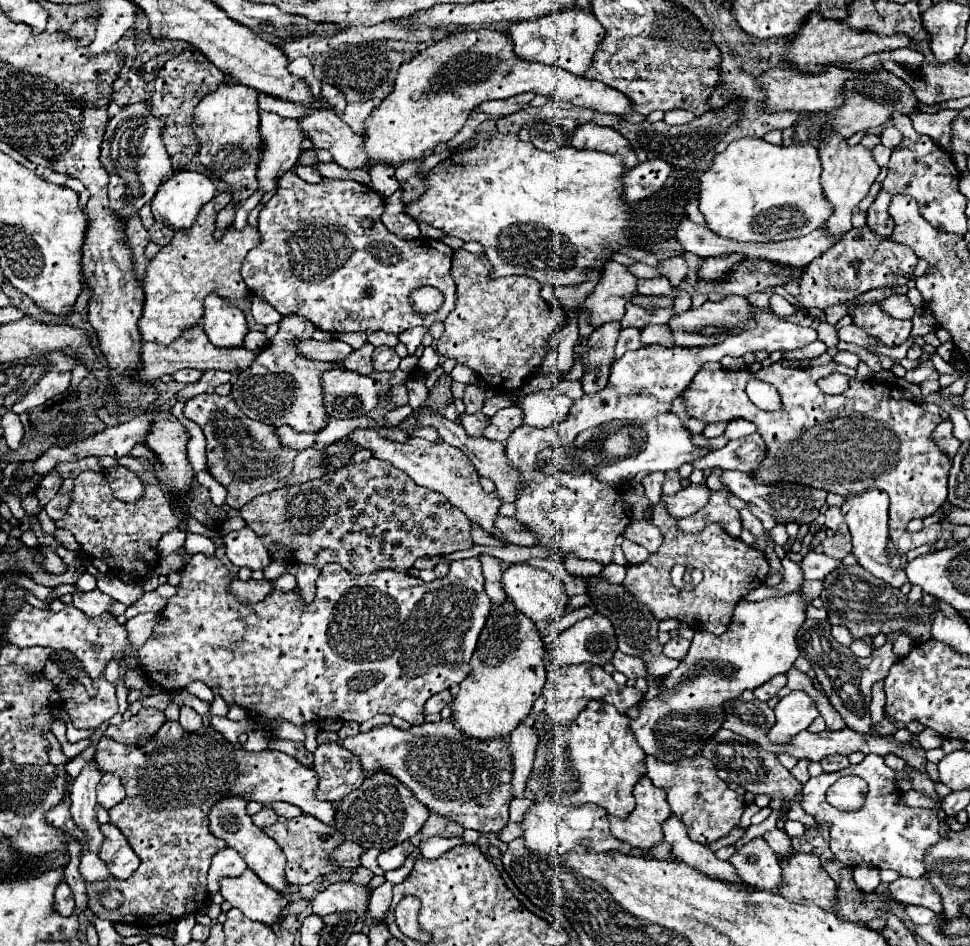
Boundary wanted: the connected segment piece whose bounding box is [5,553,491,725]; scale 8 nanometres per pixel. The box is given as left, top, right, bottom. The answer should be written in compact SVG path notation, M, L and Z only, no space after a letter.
M201 553L193 555L189 559L189 563L185 565L185 569L181 571L179 593L169 599L169 603L165 607L165 613L159 615L151 637L145 641L145 645L141 649L131 649L129 637L127 637L127 629L123 625L119 625L113 615L105 613L101 617L87 617L79 609L75 609L73 605L67 605L63 611L53 613L53 611L37 609L33 605L25 603L13 615L13 619L7 621L7 633L5 635L7 635L9 643L13 643L17 647L39 645L39 647L49 647L49 649L69 649L83 663L83 667L85 667L85 671L87 671L87 675L91 679L103 677L105 667L109 665L109 661L117 661L119 665L125 665L129 671L131 669L139 669L139 671L143 669L143 673L165 691L171 691L171 689L173 691L181 691L193 681L203 681L209 689L217 687L219 695L225 699L225 703L229 707L231 705L239 705L239 707L247 709L251 717L261 715L261 717L271 719L271 721L289 721L293 725L305 725L305 723L317 723L317 721L323 721L323 719L341 719L341 721L363 723L363 721L371 719L377 713L387 713L387 715L397 715L397 717L405 719L411 725L421 725L425 721L425 713L423 713L425 701L431 695L435 695L435 693L439 693L443 689L451 689L453 685L459 685L471 673L469 659L471 659L471 655L475 651L479 633L481 633L481 629L485 625L485 619L489 615L489 609L491 609L491 601L489 601L487 593L483 593L483 573L481 573L481 561L477 557L465 559L465 561L453 561L449 573L443 579L435 579L429 584L420 578L411 576L409 573L397 573L397 571L377 571L377 573L371 573L371 575L353 575L353 573L347 573L341 565L331 563L331 565L325 565L325 569L321 571L321 579L317 581L315 599L309 605L305 605L301 601L301 597L297 595L297 589L293 589L293 591L273 591L263 601L249 605L249 603L239 601L233 593L229 593L229 583L231 581L233 581L231 571L217 557L205 557Z

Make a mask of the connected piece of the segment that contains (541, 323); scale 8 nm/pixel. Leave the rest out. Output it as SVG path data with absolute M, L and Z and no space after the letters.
M465 249L455 251L451 275L457 283L457 305L445 319L445 333L439 339L437 351L443 357L455 359L457 363L473 369L481 377L481 381L485 381L493 389L515 391L541 367L543 357L551 349L549 339L567 321L567 315L563 309L551 307L541 299L541 283L533 281L531 277L493 277L491 271L493 267L489 265L489 259L485 259L485 255L473 255Z

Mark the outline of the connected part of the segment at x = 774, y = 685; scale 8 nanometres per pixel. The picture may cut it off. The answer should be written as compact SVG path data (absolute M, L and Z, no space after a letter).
M777 675L777 677L773 677L769 683L763 683L761 687L757 687L753 693L755 693L757 699L761 699L761 701L769 701L771 697L777 695L777 691L779 691L781 687L785 687L785 683L787 683L785 675Z

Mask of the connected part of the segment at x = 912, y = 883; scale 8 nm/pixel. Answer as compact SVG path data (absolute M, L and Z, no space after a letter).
M899 877L889 885L889 895L891 899L903 903L903 905L919 905L935 911L937 915L943 913L943 901L941 895L931 887L927 877L921 879L909 879L909 877Z

